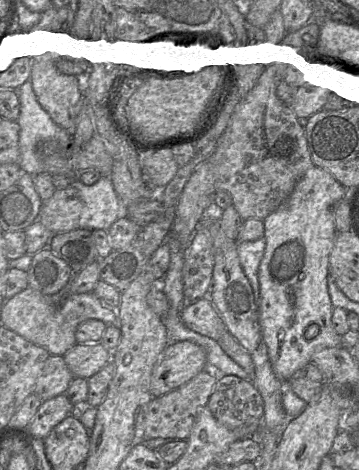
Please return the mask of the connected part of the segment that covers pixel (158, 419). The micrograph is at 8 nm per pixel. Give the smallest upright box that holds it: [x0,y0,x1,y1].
[143,370,220,441]

